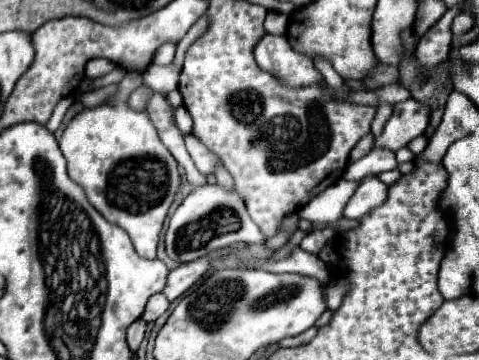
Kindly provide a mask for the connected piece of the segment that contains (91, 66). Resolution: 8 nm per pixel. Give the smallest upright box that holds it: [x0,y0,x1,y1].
[85,58,114,79]

